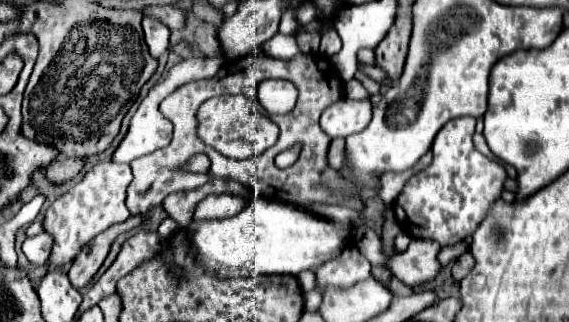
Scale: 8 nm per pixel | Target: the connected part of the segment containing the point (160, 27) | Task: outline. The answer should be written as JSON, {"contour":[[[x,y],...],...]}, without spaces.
{"contour":[[[146,16],[142,20],[142,28],[144,28],[144,40],[148,44],[148,50],[154,58],[160,58],[166,50],[168,50],[168,42],[170,42],[170,28],[166,24],[162,24],[156,18]]]}

